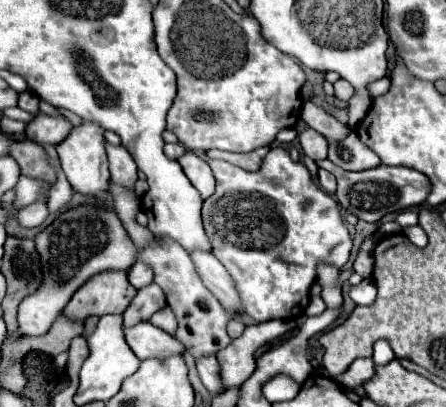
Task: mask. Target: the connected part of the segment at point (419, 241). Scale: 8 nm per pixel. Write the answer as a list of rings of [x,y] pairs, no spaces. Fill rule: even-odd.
[[[418,225],[406,227],[406,229],[402,229],[402,233],[404,233],[416,247],[424,247],[424,245],[426,245],[426,233],[424,233]]]

